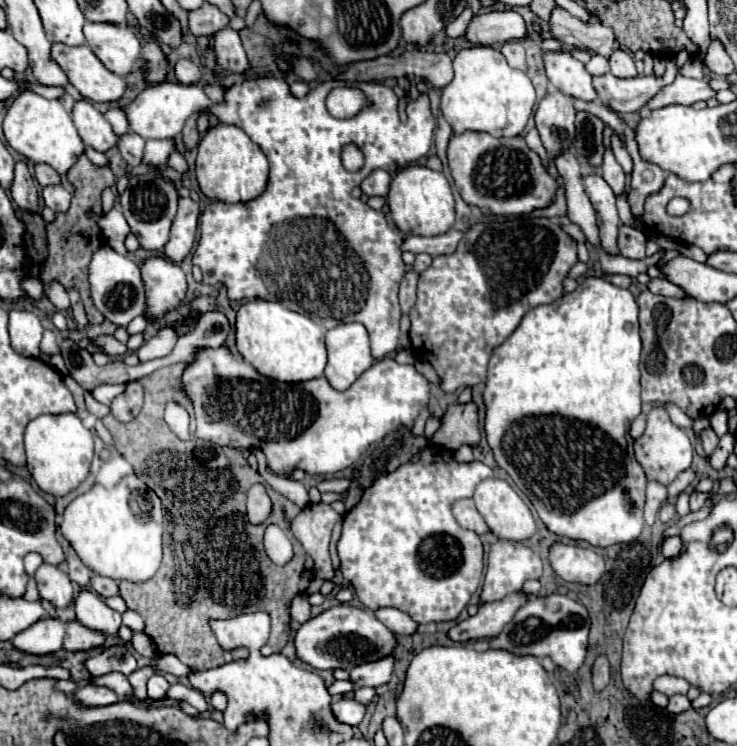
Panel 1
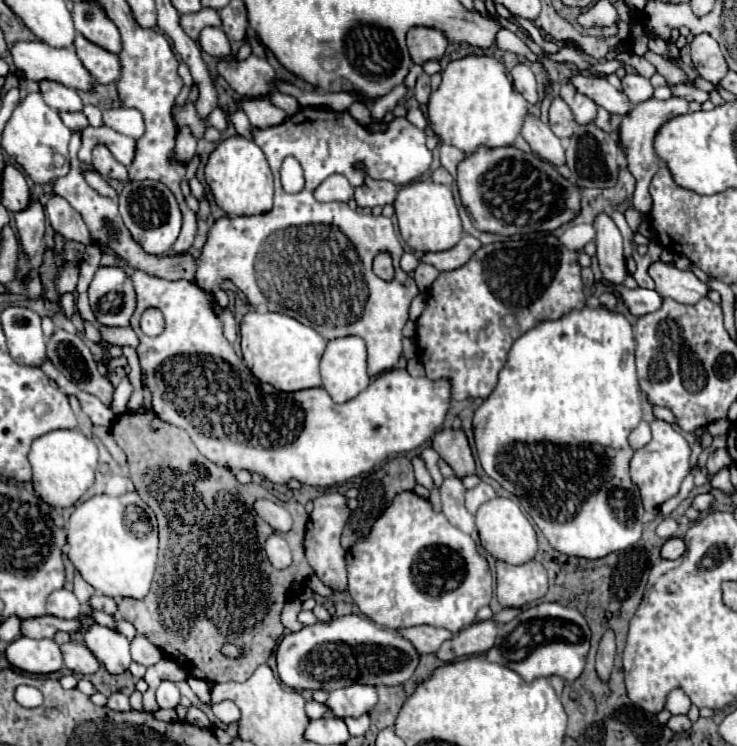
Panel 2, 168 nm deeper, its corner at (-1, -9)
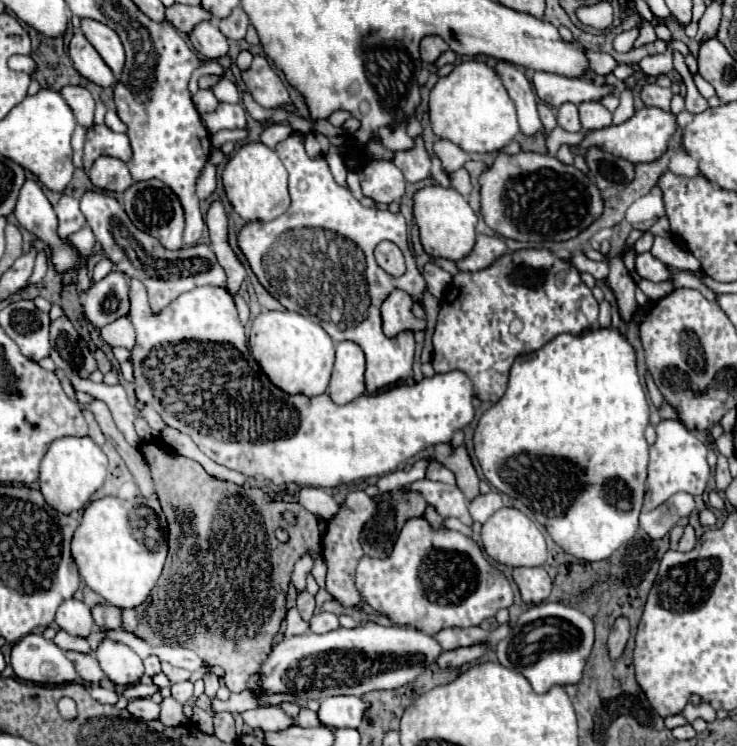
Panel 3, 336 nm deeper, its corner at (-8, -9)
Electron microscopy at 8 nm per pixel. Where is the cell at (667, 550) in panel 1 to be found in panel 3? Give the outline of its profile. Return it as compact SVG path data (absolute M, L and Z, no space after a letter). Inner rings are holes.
M687 525L677 549L679 549L679 551L691 551L691 549L695 547L695 543L697 543L697 539L695 539L695 531L693 531L693 527L691 527L691 525Z

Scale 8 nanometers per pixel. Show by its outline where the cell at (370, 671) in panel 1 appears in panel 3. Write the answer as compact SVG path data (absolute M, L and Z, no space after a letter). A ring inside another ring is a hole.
M353 695L327 697L327 699L321 699L317 717L321 725L331 729L357 729L365 719L367 709L369 705Z

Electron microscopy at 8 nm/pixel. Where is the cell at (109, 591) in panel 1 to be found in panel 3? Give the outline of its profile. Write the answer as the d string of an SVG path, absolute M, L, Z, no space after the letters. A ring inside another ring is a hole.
M97 605L93 607L93 619L99 631L115 631L121 627L119 609L113 605Z

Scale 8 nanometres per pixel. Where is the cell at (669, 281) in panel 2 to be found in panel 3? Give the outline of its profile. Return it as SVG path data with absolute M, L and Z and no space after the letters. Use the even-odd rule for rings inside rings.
M635 253L635 271L649 281L669 281L669 269L651 253Z

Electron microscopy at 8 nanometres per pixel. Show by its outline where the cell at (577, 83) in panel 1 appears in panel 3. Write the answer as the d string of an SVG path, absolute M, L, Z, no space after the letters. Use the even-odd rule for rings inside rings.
M597 101L581 103L579 105L579 115L581 115L581 125L587 131L605 129L605 127L609 127L613 123L613 115Z

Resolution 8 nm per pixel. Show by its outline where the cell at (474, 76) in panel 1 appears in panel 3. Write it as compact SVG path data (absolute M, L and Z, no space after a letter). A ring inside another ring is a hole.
M465 61L441 77L429 95L429 117L433 133L459 145L473 155L497 153L517 133L517 113L495 69L481 61Z

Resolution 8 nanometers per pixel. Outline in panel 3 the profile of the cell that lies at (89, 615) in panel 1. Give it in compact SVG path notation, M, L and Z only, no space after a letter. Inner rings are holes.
M105 639L95 651L95 657L103 673L115 685L135 685L143 677L143 661L131 647L123 643Z

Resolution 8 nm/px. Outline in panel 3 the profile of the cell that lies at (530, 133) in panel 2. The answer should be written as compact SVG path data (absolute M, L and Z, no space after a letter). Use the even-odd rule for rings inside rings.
M497 61L495 65L497 75L501 77L509 97L515 103L517 117L519 117L519 127L525 135L535 135L537 131L543 131L543 125L537 115L537 97L531 89L529 79L523 75L523 71L507 61Z

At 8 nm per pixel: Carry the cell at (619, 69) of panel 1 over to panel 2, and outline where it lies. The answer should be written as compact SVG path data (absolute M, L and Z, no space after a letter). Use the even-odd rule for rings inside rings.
M634 73L634 75L624 75L624 79L622 79L622 89L624 89L624 93L630 97L630 101L632 103L640 103L640 101L646 101L646 99L650 99L652 97L652 85L650 85L650 81L648 79L644 79L642 75L638 75L638 73Z

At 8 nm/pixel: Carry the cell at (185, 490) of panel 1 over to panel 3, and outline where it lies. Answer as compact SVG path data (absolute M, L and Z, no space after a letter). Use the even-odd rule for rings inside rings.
M145 443L143 445L143 455L149 463L149 469L151 469L151 475L153 475L153 481L155 481L155 487L157 487L157 497L163 505L163 511L167 515L167 523L169 523L169 555L167 555L167 561L165 561L165 569L157 581L157 585L153 587L153 593L149 595L149 599L145 603L141 603L139 607L133 607L133 609L125 609L121 613L121 627L133 635L137 635L139 639L147 641L149 645L157 647L157 645L183 645L183 647L189 647L193 649L201 659L205 659L207 663L211 665L219 665L225 669L225 685L229 691L233 693L239 693L245 689L245 683L249 681L251 675L255 675L263 663L263 659L269 655L271 651L271 639L277 635L279 631L279 625L281 621L285 619L285 595L287 595L287 587L289 587L289 581L291 581L291 573L293 573L293 565L295 561L305 553L305 551L313 551L313 557L317 555L317 549L319 549L319 543L321 543L321 537L319 537L319 527L317 527L317 517L313 513L309 513L307 509L303 509L299 503L275 503L271 501L261 489L245 489L241 485L235 485L235 483L229 483L229 481L219 481L211 475L207 475L203 471L203 467L187 457L171 457L169 455L169 449L165 449L161 443ZM283 511L297 511L297 523L291 525L285 517L283 517ZM275 527L285 527L291 535L291 541L287 545L281 545L277 539L275 539Z

